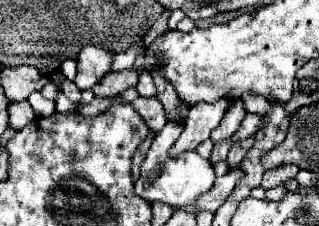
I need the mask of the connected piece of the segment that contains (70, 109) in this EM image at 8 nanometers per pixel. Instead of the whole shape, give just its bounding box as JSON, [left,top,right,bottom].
[55,91,79,113]

